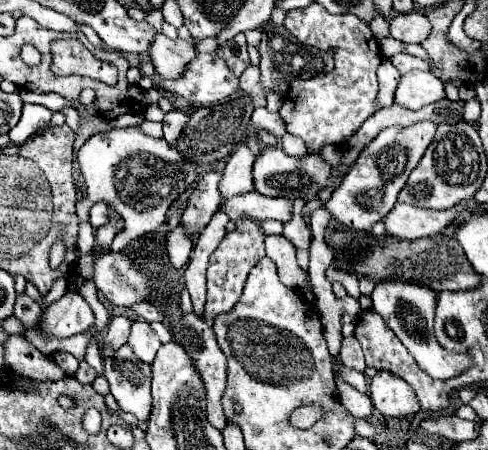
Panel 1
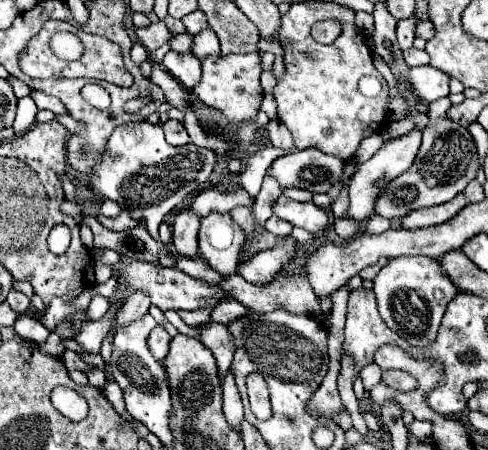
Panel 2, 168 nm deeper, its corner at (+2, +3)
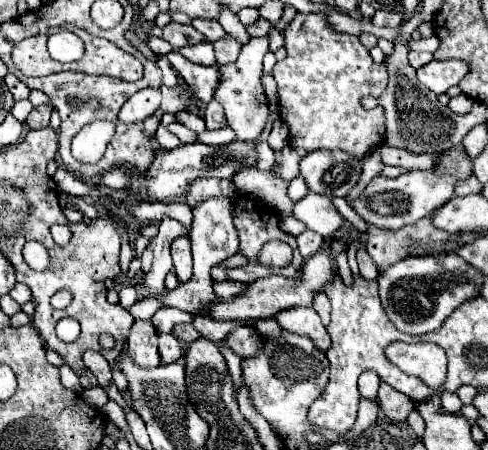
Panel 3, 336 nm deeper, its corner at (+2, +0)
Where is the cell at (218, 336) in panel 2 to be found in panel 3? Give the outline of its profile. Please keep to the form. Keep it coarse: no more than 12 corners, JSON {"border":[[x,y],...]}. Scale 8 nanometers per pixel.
{"border":[[239,326],[225,338],[225,346],[241,358],[257,354],[259,334]]}

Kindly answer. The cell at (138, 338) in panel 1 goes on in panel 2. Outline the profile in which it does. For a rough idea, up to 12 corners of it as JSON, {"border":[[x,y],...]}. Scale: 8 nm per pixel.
{"border":[[161,325],[147,339],[151,355],[165,359],[171,337]]}

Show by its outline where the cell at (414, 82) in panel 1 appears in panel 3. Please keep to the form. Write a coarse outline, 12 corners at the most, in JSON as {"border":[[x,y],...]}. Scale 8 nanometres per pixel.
{"border":[[433,60],[417,70],[421,84],[445,94],[469,72],[463,60]]}

